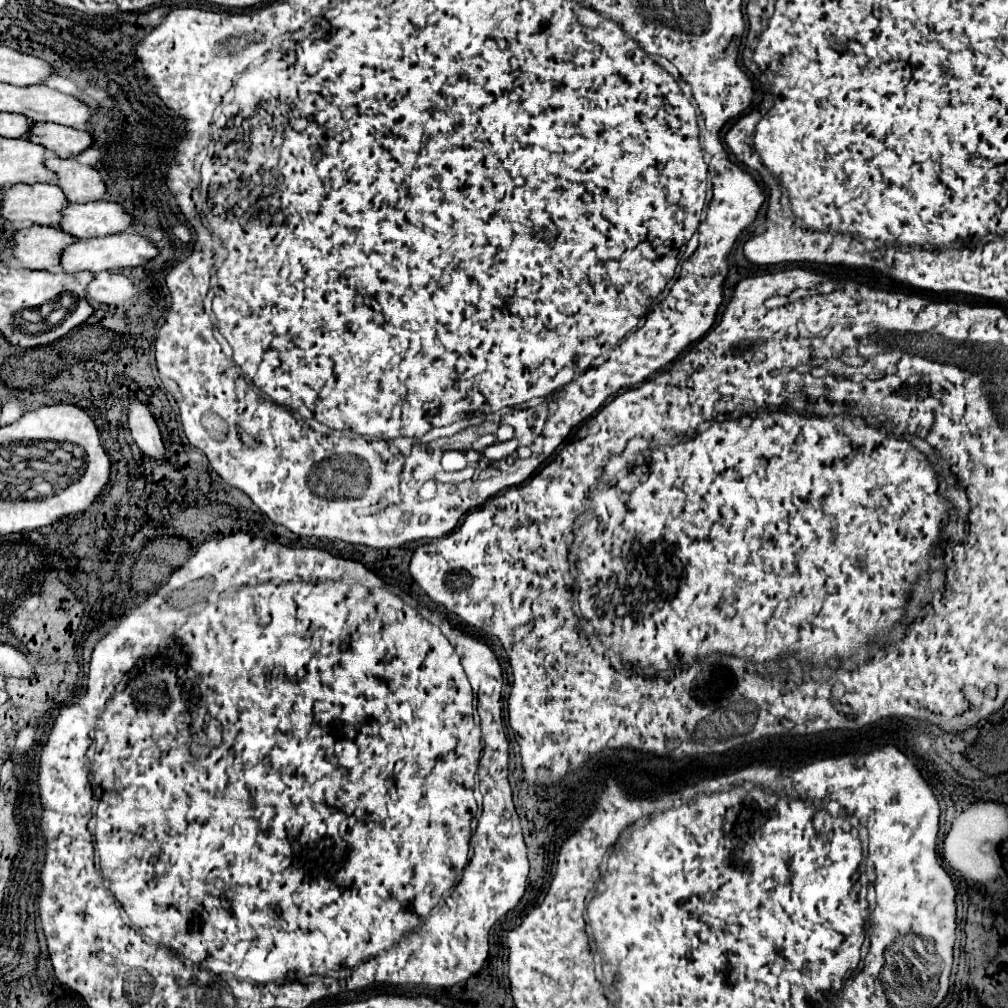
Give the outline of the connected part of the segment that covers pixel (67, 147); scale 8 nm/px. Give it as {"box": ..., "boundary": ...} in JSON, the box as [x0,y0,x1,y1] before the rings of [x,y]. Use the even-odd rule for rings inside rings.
{"box":[26,122,92,158],"boundary":[[[34,122],[32,128],[26,132],[26,138],[50,152],[56,152],[58,158],[78,156],[92,144],[92,136],[86,130],[74,130],[48,122]]]}

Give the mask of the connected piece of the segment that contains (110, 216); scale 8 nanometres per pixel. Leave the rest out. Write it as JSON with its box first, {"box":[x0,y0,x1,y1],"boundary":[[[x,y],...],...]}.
{"box":[56,200,132,238],"boundary":[[[96,200],[86,204],[68,204],[62,210],[62,220],[56,224],[58,230],[74,238],[108,236],[132,226],[132,218],[124,208],[112,200]]]}

